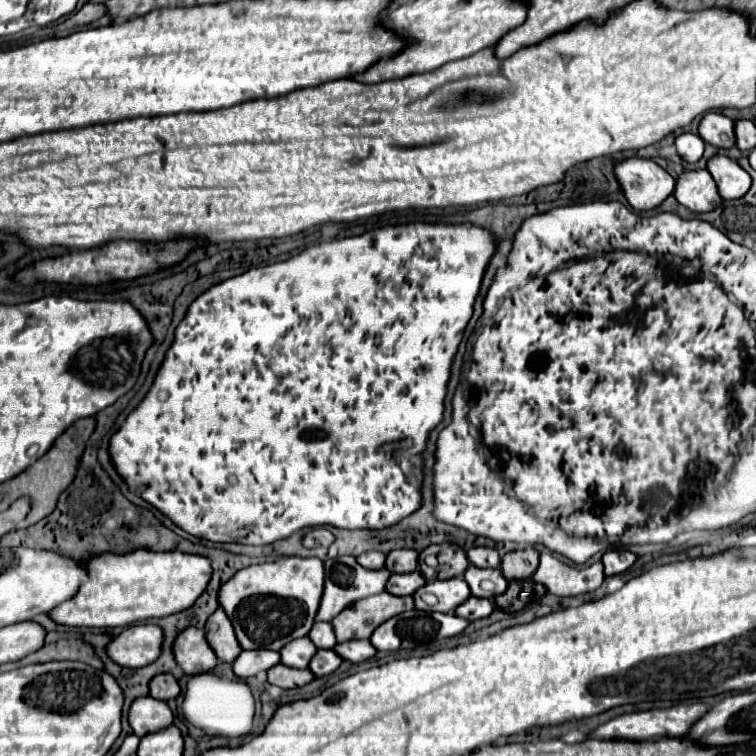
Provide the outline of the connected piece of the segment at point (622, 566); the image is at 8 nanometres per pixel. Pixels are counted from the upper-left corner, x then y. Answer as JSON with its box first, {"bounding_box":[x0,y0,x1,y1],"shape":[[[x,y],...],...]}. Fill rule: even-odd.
{"bounding_box":[602,550,636,576],"shape":[[[608,550],[602,558],[604,562],[604,574],[606,576],[614,576],[614,574],[622,574],[624,570],[628,570],[636,560],[636,554],[630,550]]]}

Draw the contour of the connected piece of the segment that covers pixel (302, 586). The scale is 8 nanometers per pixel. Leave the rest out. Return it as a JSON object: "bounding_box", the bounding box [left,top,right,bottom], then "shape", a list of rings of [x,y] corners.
{"bounding_box":[218,558,324,650],"shape":[[[278,558],[276,562],[264,562],[264,564],[256,564],[256,566],[248,566],[248,568],[242,568],[240,572],[236,572],[228,582],[224,582],[224,586],[220,586],[218,590],[218,604],[224,608],[226,616],[230,618],[232,626],[234,626],[234,632],[236,632],[236,638],[240,642],[240,646],[244,650],[258,650],[258,648],[266,648],[266,650],[280,650],[284,644],[296,640],[296,638],[302,638],[310,632],[312,624],[314,624],[314,616],[316,616],[316,610],[320,606],[320,598],[322,598],[322,588],[324,588],[324,564],[322,560],[318,558]]]}

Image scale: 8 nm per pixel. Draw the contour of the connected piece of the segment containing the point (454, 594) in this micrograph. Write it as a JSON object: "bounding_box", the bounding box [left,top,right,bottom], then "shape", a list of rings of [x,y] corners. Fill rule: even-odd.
{"bounding_box":[414,578,470,612],"shape":[[[450,578],[450,580],[434,580],[426,582],[418,592],[414,592],[414,606],[416,610],[432,610],[432,612],[452,612],[456,606],[460,606],[470,596],[468,584],[464,578]],[[422,592],[432,592],[438,596],[436,606],[426,606],[420,598]]]}

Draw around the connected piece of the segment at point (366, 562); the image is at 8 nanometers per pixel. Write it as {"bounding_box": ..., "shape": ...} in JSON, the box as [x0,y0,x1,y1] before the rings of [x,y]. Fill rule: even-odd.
{"bounding_box":[356,552,386,570],"shape":[[[368,552],[368,554],[362,554],[356,558],[360,562],[360,566],[368,568],[368,570],[380,570],[384,568],[384,562],[386,562],[386,556],[380,554],[380,552]]]}

